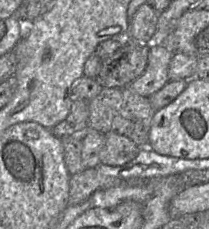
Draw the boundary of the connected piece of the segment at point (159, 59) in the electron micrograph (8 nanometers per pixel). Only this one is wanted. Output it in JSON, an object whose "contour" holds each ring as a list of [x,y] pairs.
{"contour":[[[149,44],[148,63],[144,73],[129,87],[141,96],[150,97],[168,81],[169,63],[173,56],[160,44]]]}

